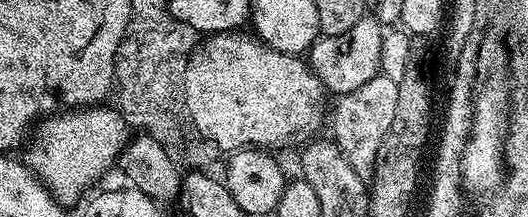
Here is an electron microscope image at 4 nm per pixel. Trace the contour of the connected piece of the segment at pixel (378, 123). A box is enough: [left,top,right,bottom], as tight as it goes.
[333,73,397,180]

